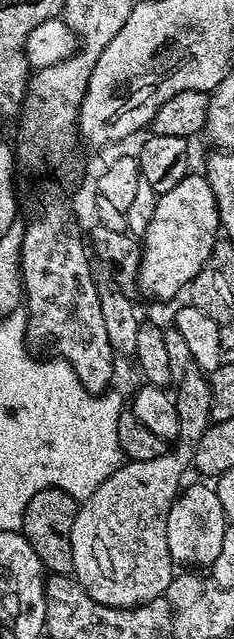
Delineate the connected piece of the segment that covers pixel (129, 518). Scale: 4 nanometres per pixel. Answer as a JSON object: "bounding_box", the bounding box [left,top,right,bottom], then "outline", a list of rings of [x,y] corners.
{"bounding_box":[72,370,212,608],"outline":[[[187,370],[181,379],[177,381],[178,394],[173,397],[176,408],[176,415],[180,419],[179,434],[176,440],[173,441],[172,447],[166,451],[162,457],[152,458],[144,466],[127,466],[118,467],[115,472],[105,482],[95,490],[87,500],[81,501],[78,505],[78,513],[76,514],[76,522],[72,522],[72,562],[74,563],[73,577],[80,582],[80,586],[98,603],[103,603],[104,606],[130,608],[139,607],[141,604],[152,602],[158,597],[165,597],[167,590],[170,589],[170,582],[176,575],[176,563],[172,559],[168,550],[168,514],[169,508],[177,499],[180,489],[183,487],[182,475],[186,472],[186,467],[189,469],[194,463],[194,451],[200,442],[200,438],[204,438],[204,430],[210,427],[212,421],[210,419],[210,407],[212,406],[212,394],[210,393],[210,381],[201,371]]]}

